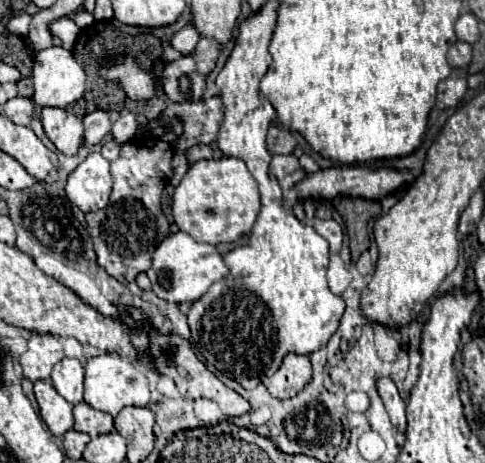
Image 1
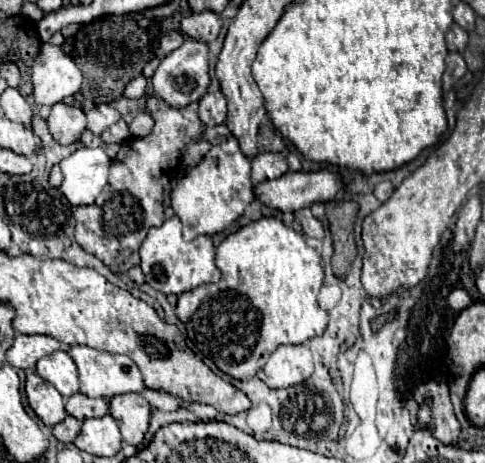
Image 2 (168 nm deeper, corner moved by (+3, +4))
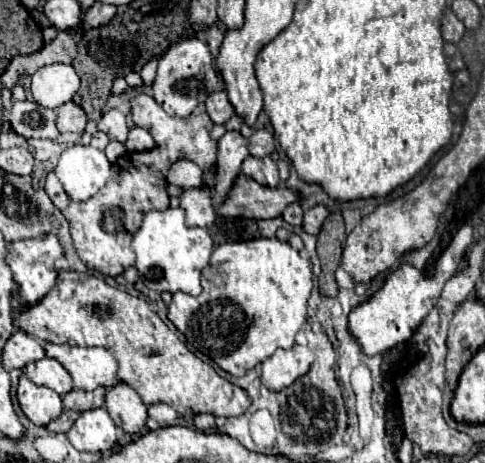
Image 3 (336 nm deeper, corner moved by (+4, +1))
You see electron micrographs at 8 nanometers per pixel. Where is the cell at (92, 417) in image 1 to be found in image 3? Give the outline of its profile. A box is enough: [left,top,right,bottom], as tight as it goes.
[62,388,106,412]

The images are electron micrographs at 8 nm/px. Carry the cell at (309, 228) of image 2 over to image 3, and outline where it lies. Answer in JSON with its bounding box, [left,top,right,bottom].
[282,204,304,226]

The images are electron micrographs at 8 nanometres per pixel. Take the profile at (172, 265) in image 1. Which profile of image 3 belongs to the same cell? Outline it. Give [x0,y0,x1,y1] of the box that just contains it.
[132,208,212,296]

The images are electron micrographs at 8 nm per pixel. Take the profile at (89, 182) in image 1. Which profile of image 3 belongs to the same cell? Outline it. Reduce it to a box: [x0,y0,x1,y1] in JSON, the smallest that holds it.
[54,144,112,202]

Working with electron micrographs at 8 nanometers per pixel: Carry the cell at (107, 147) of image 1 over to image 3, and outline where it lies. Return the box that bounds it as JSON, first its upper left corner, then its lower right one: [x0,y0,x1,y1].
[104,142,126,162]

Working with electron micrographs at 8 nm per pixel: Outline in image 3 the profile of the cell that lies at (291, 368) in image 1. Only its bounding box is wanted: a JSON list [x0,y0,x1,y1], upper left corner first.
[262,344,314,390]

